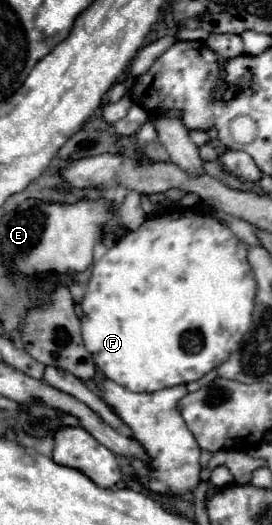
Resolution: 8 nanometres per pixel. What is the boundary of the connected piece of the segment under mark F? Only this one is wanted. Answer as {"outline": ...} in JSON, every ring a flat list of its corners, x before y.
{"outline":[[139,193,125,197,119,207,119,219,129,229,129,235,121,237,93,265,81,303,83,343,99,371,129,391,159,391,197,381,223,363,229,353,237,351,241,337,251,329,255,279,245,257,245,245,221,221,193,209,173,209,147,219]]}

